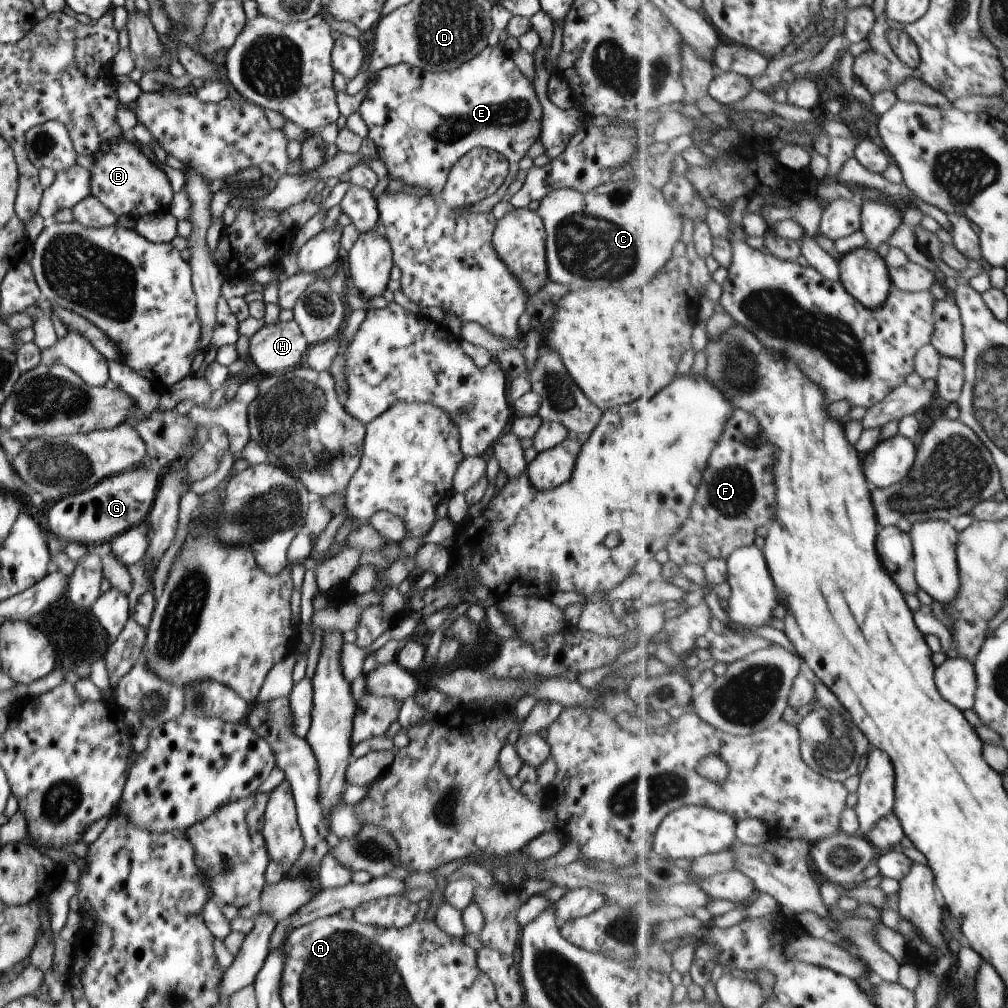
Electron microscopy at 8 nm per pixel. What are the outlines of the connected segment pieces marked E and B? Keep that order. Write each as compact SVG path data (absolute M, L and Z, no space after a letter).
M485 46L471 60L463 62L451 72L428 72L406 63L392 65L372 73L368 84L357 110L367 125L367 137L373 141L377 155L385 164L391 179L407 186L423 188L431 196L439 196L451 166L468 151L482 147L499 152L507 160L507 177L493 194L473 205L471 210L477 213L490 213L498 202L506 198L508 186L521 176L519 160L540 138L542 109L531 80L519 72L511 55L500 46Z
M129 134L122 135L106 142L109 144L107 152L96 149L93 152L93 166L89 168L89 174L90 196L97 198L115 217L124 214L136 220L139 216L168 211L174 194L163 170L150 162L133 141Z

